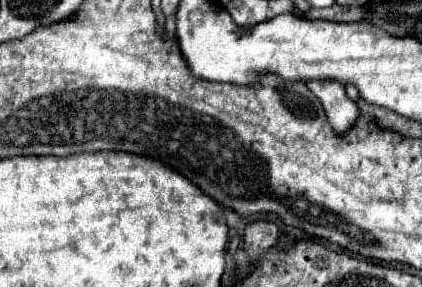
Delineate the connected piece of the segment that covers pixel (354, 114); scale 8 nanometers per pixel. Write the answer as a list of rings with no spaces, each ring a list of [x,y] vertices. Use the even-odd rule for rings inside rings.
[[[308,82],[306,86],[322,102],[332,130],[338,136],[344,136],[360,118],[358,104],[352,102],[348,98],[344,86],[340,86],[336,82]]]

